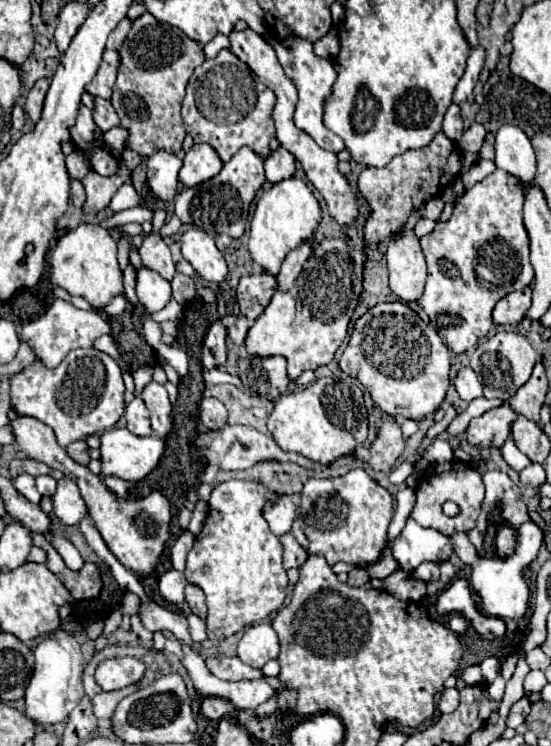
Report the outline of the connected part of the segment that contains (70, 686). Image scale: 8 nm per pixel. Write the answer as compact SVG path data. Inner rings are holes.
M58 628L46 642L38 644L34 650L36 662L34 672L28 680L24 702L26 712L24 716L40 726L52 726L68 718L68 714L76 708L80 698L84 696L82 688L82 670L84 670L84 658L82 650L74 638L74 634Z

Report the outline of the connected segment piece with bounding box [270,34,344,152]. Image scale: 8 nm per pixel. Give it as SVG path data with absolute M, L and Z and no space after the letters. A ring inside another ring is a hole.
M290 34L284 40L270 40L270 44L272 44L286 76L294 82L294 86L298 90L298 104L296 104L296 112L294 112L296 126L300 130L304 130L306 134L310 134L320 148L330 150L330 152L344 150L344 142L334 132L330 132L322 122L324 98L328 96L328 90L332 90L332 82L336 82L336 70L334 70L332 62L316 56L314 50L312 50L312 42L298 38L296 34Z

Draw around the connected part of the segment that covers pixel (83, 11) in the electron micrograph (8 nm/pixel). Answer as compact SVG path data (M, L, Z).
M70 2L62 8L62 12L58 16L58 26L54 32L54 40L56 40L60 54L64 54L68 50L70 40L74 38L78 28L84 24L86 16L88 16L88 8L80 2Z

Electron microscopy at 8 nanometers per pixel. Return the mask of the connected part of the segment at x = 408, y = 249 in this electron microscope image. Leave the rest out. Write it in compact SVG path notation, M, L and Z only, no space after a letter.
M404 230L402 236L388 244L388 270L390 290L404 302L418 300L426 282L426 260L420 250L420 240L412 230Z

